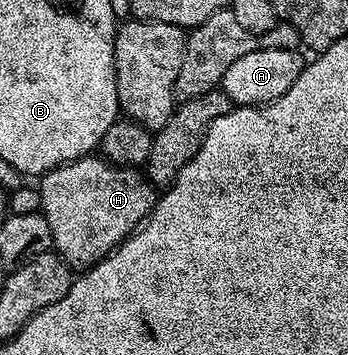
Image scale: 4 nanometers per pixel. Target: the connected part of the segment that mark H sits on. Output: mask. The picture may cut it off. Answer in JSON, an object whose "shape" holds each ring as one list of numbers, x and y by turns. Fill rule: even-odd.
{"shape":[[102,156,78,158,58,166,41,175,39,182,40,212,52,228,53,249,72,268,95,266,141,227,156,201,155,187,137,169,116,166]]}

